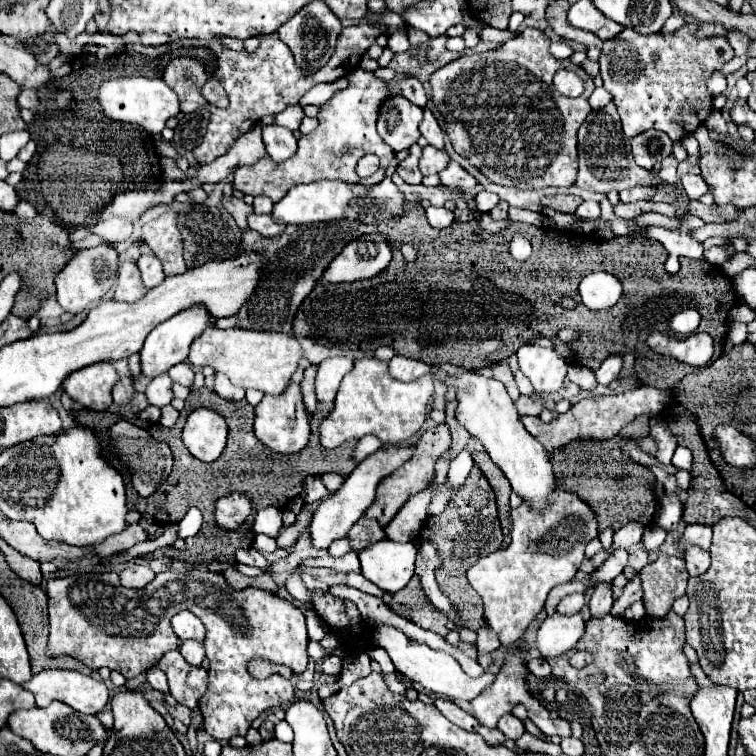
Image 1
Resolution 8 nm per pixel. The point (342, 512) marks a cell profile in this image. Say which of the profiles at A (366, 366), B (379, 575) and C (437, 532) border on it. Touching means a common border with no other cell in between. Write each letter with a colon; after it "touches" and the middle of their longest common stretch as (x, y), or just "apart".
A: touches (393, 444)
B: apart
C: apart

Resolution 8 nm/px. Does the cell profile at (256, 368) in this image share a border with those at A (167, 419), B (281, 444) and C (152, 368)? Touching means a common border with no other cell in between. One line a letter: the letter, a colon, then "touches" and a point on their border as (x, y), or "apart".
A: apart
B: touches (281, 393)
C: touches (195, 339)

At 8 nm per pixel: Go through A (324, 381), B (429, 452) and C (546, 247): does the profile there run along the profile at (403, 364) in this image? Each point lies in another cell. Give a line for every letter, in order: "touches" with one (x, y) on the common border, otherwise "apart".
A: apart
B: apart
C: touches (414, 359)

